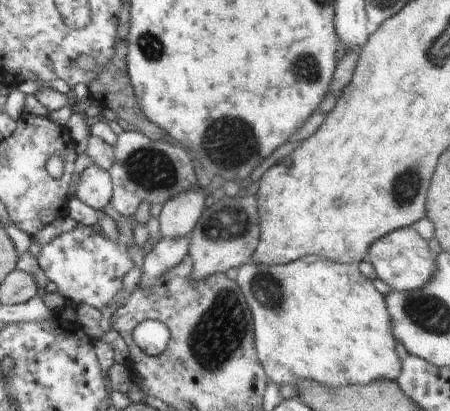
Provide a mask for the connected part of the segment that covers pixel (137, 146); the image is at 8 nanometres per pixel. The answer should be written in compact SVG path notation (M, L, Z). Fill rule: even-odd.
M126 130L117 136L113 147L114 162L108 168L113 188L110 204L124 218L131 219L140 204L164 205L170 198L199 187L192 155L169 139L151 140Z

